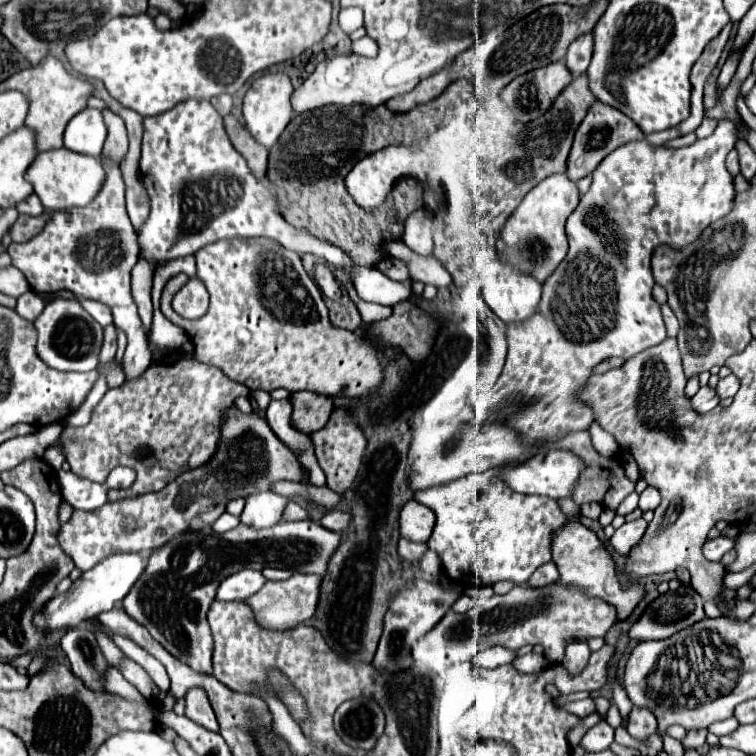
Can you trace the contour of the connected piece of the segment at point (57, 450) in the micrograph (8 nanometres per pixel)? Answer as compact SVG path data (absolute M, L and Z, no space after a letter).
M52 445L52 447L48 447L46 453L44 453L44 461L46 461L50 467L54 467L54 469L58 471L60 465L66 461L66 455L64 455L62 445Z

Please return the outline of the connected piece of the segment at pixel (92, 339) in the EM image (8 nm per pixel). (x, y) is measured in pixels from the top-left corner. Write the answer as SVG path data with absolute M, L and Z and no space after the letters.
M56 297L34 321L38 333L38 355L56 371L92 371L98 367L98 355L102 349L102 325L90 317L82 303L72 299Z

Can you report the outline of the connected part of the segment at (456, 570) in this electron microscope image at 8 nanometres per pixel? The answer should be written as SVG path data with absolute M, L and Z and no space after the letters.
M510 461L506 465L488 469L484 473L472 473L462 479L450 481L446 485L438 485L414 493L414 499L418 503L436 511L436 527L432 537L428 539L428 547L440 555L442 567L450 579L462 583L464 577L466 585L472 587L488 587L498 581L512 581L516 585L524 585L540 565L552 559L554 531L568 523L568 515L564 515L558 503L550 497L534 497L512 491L502 479L502 469L516 465L518 465L516 461Z

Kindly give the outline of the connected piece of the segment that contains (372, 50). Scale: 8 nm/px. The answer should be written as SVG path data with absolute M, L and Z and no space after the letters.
M364 35L362 39L356 39L356 41L352 41L352 51L354 51L356 55L374 57L374 55L378 53L378 43L376 43L372 37Z

